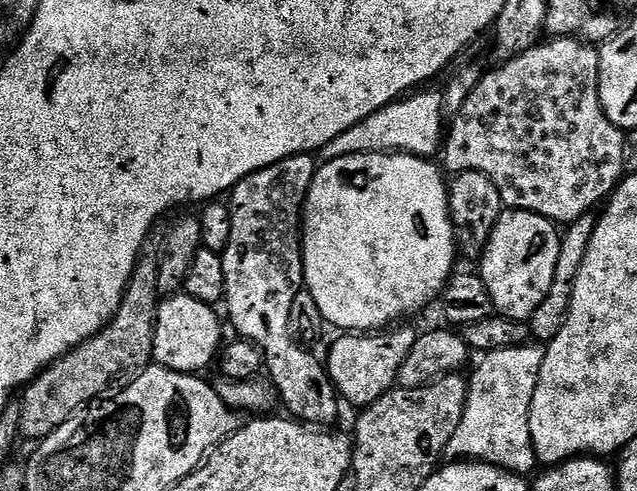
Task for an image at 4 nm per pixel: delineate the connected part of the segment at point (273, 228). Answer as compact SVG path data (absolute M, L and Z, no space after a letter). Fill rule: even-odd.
M311 154L291 155L282 161L278 161L269 167L258 169L254 173L250 173L250 177L240 180L230 192L230 206L232 208L232 224L230 225L230 245L223 251L224 260L222 261L222 273L225 274L225 287L223 296L223 306L228 306L228 319L232 322L232 327L237 332L239 338L246 339L255 345L264 354L264 365L266 368L267 378L272 380L278 392L279 402L284 403L284 407L291 418L309 425L332 425L336 418L340 415L340 407L342 408L342 400L336 394L336 387L332 384L332 379L328 376L328 368L323 362L320 363L311 355L307 346L301 345L294 341L294 337L290 337L290 305L294 305L294 297L304 287L304 252L302 250L302 212L304 204L308 197L308 190L312 184L313 177L316 176L318 163Z

